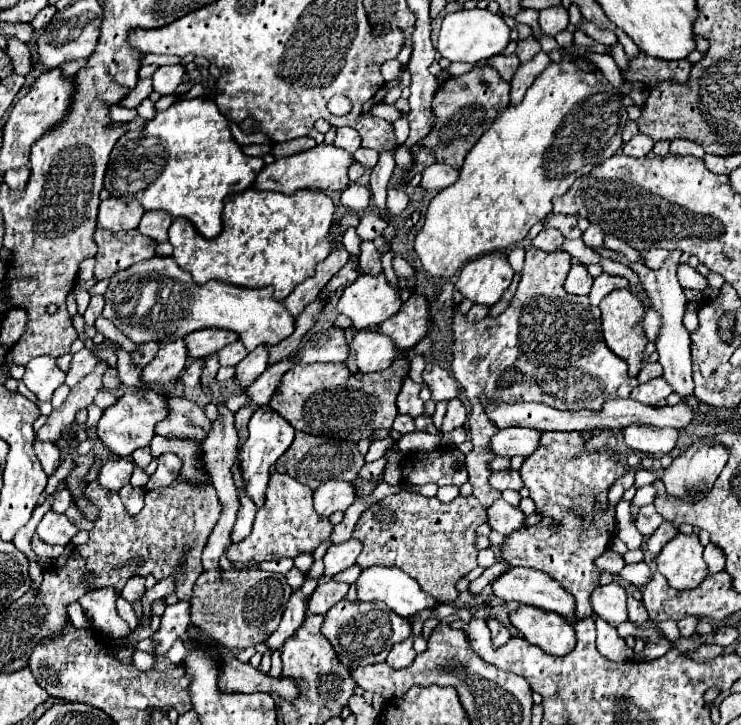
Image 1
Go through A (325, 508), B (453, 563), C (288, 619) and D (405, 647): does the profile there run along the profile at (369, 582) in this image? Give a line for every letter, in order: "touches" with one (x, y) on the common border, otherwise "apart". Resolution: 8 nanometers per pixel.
A: apart
B: touches (406, 574)
C: apart
D: apart

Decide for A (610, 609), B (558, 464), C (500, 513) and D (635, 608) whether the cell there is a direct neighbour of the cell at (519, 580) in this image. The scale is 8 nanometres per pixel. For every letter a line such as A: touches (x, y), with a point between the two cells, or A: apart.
A: apart
B: touches (553, 579)
C: apart
D: apart

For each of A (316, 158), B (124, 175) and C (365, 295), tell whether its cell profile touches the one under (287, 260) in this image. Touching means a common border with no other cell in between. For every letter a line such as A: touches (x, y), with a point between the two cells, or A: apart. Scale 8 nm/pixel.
A: touches (288, 193)
B: touches (221, 217)
C: apart

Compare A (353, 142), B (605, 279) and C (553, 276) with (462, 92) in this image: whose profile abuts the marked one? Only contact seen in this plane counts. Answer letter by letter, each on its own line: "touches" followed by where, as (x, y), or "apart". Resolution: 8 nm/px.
A: apart
B: apart
C: apart

